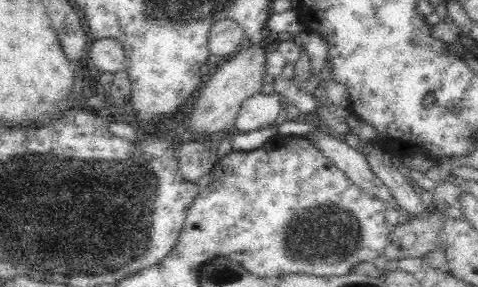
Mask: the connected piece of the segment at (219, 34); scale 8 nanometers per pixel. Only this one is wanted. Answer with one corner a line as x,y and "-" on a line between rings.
219,18
209,28
208,51
211,55
226,59
246,44
244,30
233,18

